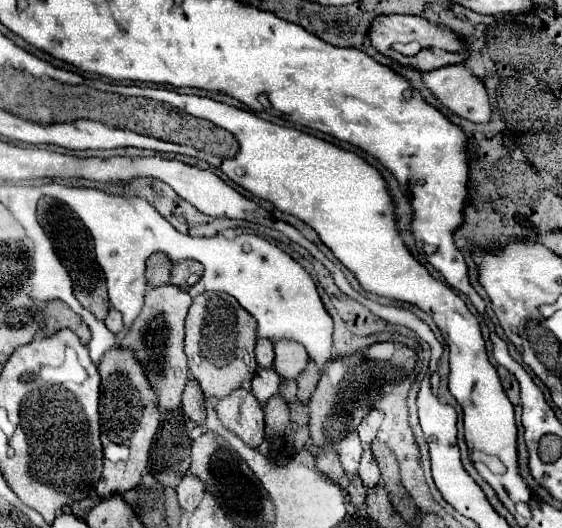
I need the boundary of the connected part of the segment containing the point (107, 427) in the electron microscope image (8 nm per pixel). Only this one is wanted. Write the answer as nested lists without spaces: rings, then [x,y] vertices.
[[[114,348],[110,350],[102,362],[98,364],[102,384],[100,384],[100,424],[102,424],[102,444],[118,444],[126,446],[128,458],[120,462],[104,460],[104,472],[98,482],[98,494],[100,498],[108,496],[120,496],[134,486],[140,484],[142,474],[148,464],[148,450],[152,444],[152,438],[158,430],[160,412],[156,406],[156,394],[148,384],[148,378],[140,366],[140,362],[132,356],[128,350]]]

